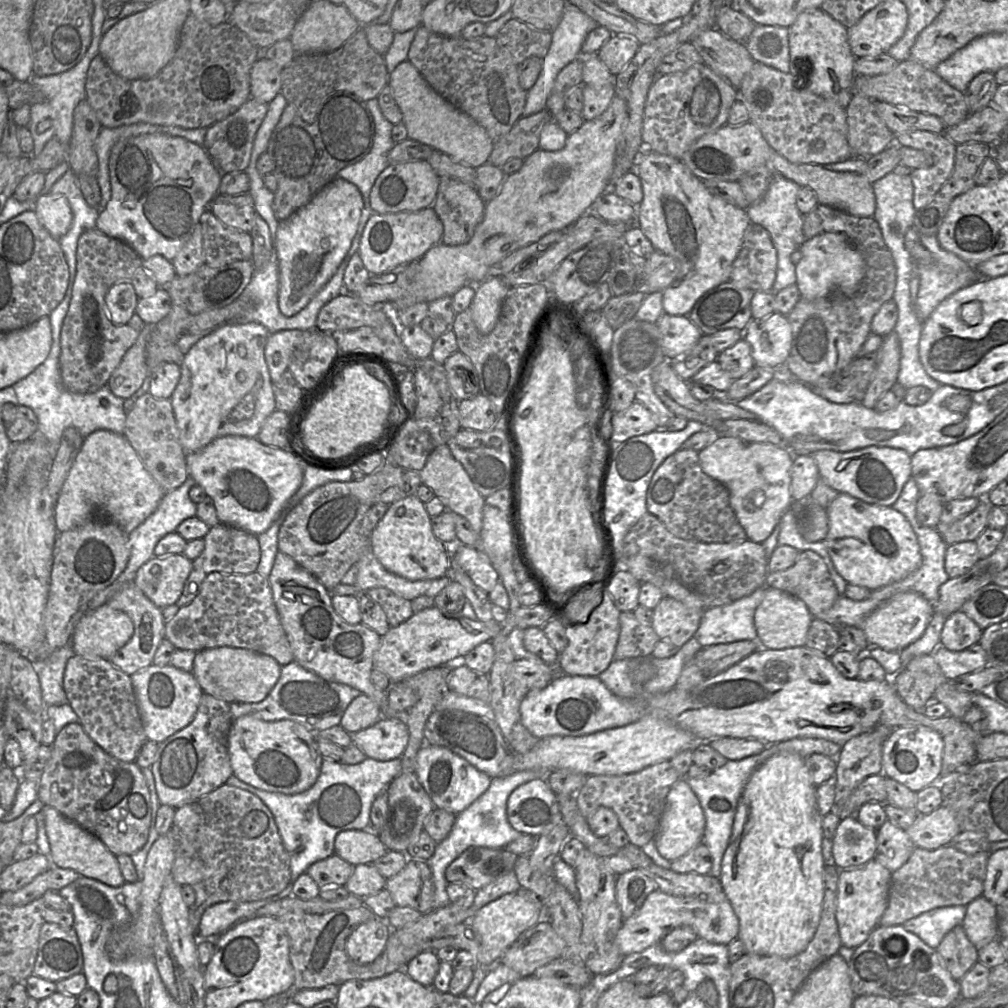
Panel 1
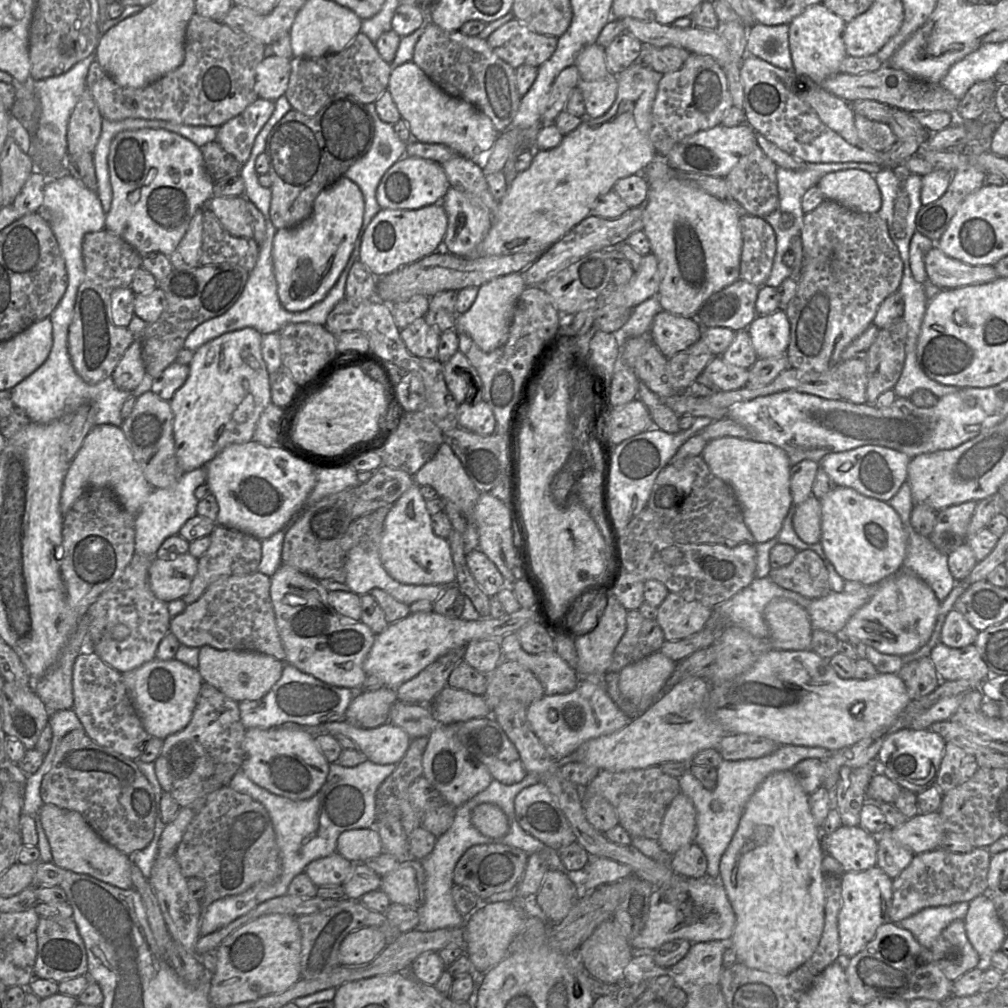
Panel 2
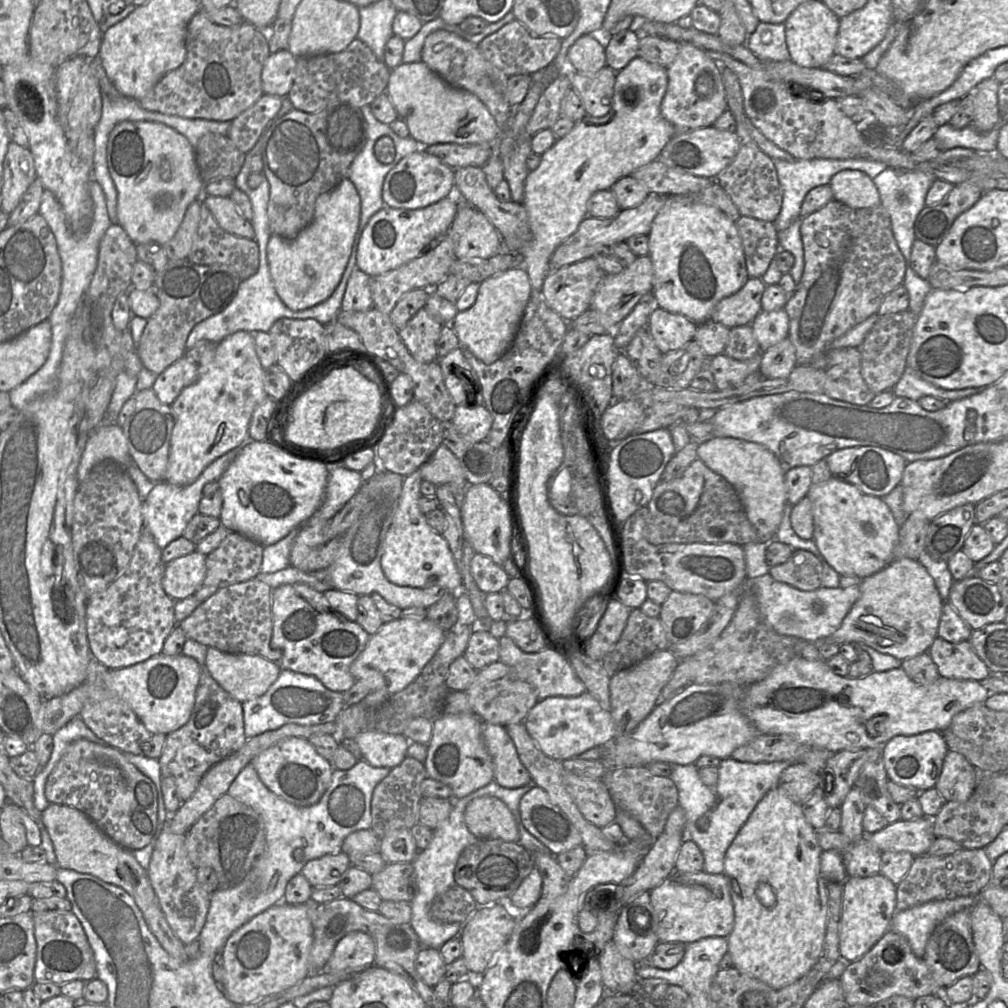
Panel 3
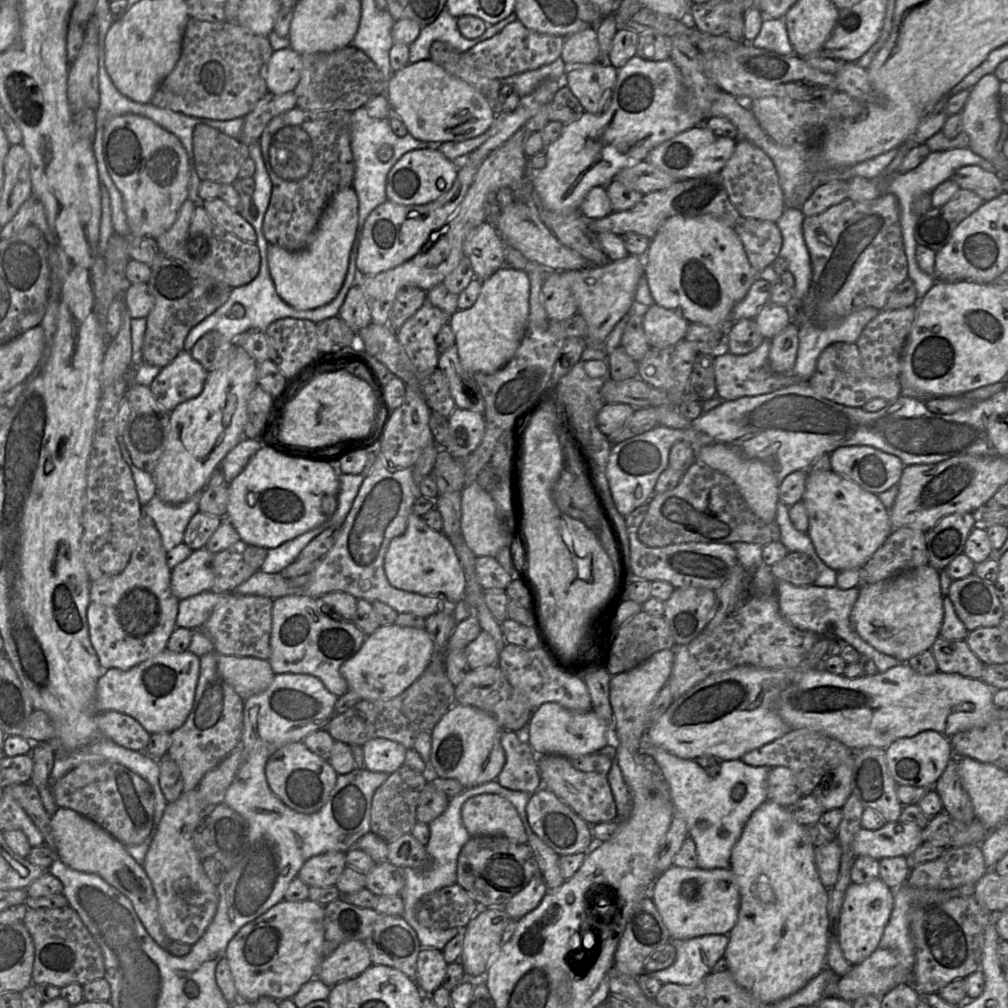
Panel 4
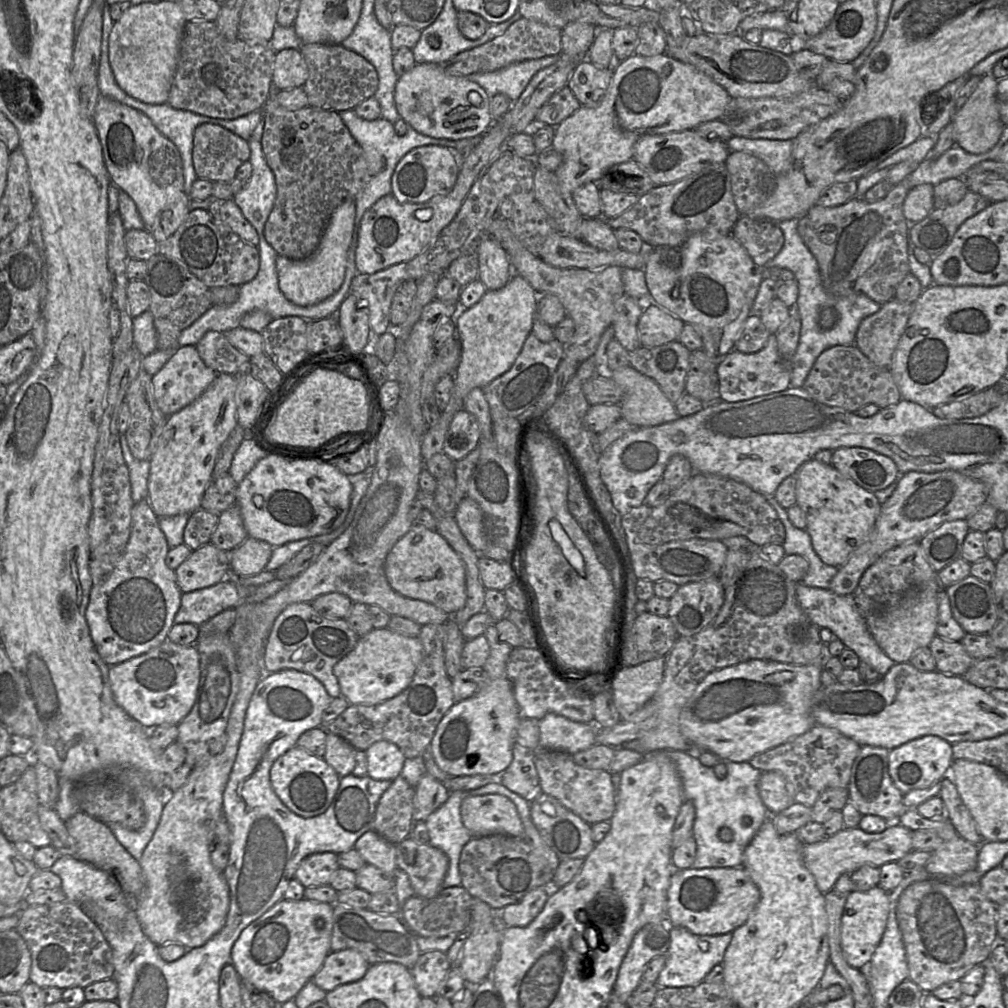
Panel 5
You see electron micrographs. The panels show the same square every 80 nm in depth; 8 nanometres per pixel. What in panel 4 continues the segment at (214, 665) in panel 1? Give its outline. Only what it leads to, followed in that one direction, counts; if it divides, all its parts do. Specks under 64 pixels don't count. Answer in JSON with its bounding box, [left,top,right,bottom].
[217,654,276,700]

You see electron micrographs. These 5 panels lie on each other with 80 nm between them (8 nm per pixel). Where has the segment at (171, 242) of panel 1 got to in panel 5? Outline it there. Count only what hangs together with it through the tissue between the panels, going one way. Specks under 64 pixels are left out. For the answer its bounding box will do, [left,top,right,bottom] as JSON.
[93,95,183,230]

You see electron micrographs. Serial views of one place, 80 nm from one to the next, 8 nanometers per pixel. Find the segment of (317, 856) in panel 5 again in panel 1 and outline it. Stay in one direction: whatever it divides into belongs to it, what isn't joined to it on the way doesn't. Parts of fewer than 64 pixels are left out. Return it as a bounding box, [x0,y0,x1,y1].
[306,854,354,889]

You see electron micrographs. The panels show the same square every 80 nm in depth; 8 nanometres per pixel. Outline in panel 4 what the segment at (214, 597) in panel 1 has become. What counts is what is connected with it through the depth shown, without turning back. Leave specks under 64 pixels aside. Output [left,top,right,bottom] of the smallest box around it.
[202,594,273,660]

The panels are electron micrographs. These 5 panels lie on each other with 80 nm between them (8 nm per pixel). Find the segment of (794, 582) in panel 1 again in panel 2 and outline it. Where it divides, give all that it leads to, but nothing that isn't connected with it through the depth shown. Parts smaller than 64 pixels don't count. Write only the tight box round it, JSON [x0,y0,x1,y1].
[768,550,832,599]

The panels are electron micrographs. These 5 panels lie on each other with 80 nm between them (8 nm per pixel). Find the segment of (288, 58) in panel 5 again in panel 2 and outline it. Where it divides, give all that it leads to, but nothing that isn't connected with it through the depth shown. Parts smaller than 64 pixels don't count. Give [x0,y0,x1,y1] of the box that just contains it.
[255,55,291,101]

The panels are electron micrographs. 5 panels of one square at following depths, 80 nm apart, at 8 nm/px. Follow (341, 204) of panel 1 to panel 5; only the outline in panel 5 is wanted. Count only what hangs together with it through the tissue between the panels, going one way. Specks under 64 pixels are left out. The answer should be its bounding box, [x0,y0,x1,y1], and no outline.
[276,199,356,307]

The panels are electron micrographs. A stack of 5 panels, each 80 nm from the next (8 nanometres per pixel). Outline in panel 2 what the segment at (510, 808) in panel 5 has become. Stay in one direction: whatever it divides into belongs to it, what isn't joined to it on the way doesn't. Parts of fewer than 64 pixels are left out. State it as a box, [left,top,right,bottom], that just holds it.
[471,803,509,838]

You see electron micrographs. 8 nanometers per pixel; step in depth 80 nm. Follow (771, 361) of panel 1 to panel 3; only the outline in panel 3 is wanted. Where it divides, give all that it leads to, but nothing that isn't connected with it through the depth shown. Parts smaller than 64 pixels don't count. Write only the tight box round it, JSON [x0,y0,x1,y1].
[750,308,789,351]

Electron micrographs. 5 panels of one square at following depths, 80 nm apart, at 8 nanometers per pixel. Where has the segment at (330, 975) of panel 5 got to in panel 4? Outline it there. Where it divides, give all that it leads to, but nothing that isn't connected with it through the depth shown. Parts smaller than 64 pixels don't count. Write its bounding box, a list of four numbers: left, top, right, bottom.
[317,940,372,987]

